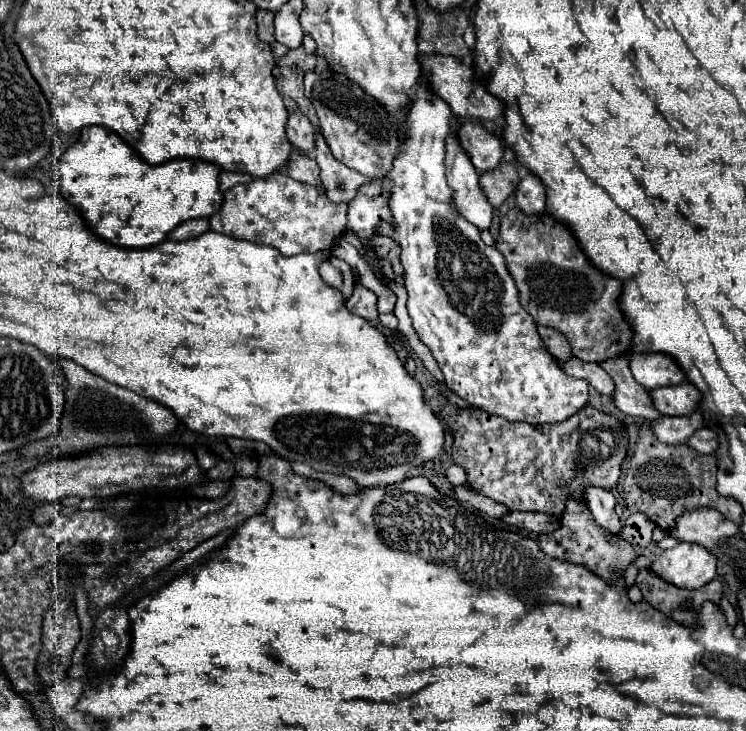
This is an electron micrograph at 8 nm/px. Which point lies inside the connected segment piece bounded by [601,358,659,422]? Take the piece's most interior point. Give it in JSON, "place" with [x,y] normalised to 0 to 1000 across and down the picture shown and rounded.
{"place":[846,544]}

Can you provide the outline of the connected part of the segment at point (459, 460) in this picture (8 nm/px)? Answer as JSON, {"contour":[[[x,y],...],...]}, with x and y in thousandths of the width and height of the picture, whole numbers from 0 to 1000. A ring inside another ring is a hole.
{"contour":[[[597,553],[591,561],[594,575],[607,588],[607,632],[626,643],[629,665],[647,679],[661,681],[664,687],[677,689],[685,698],[709,698],[728,700],[749,709],[757,692],[760,679],[771,679],[782,684],[779,665],[800,662],[808,668],[819,668],[832,651],[832,635],[843,616],[843,594],[838,580],[827,569],[816,569],[784,553],[773,566],[763,569],[747,580],[706,580],[706,577],[682,577],[677,572],[666,572],[664,566],[653,566],[642,558],[618,561],[610,553]]]}

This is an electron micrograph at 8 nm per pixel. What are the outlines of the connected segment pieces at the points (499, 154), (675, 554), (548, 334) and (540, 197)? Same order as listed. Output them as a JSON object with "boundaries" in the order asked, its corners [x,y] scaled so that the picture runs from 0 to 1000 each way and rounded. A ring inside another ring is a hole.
{"boundaries":[[[[623,167],[623,170],[618,170],[613,189],[615,189],[618,200],[623,202],[623,208],[631,213],[631,222],[642,238],[669,227],[669,222],[674,216],[674,197],[666,186],[653,181],[647,172]]],[[[913,741],[891,752],[873,772],[873,780],[902,802],[934,807],[958,791],[961,763],[945,747],[932,741]]],[[[725,446],[725,449],[723,449],[723,457],[725,457],[725,462],[731,465],[736,482],[739,482],[747,492],[760,495],[760,492],[768,490],[768,476],[765,476],[765,471],[760,468],[760,460],[757,460],[755,454],[749,454],[749,451],[744,451],[744,449],[728,449],[728,446]]],[[[717,238],[698,246],[693,257],[693,282],[706,293],[731,290],[731,254]]]]}

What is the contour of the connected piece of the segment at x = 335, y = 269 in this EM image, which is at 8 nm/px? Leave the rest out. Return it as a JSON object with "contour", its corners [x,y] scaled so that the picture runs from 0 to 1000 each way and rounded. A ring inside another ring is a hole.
{"contour":[[[446,350],[446,353],[438,353],[438,356],[430,361],[428,372],[430,372],[430,380],[436,380],[438,386],[444,386],[444,391],[454,394],[462,405],[468,405],[468,402],[473,399],[476,386],[462,386],[462,378],[460,378],[460,372],[457,372],[457,367],[454,367],[454,353],[449,353],[449,350]]]}

